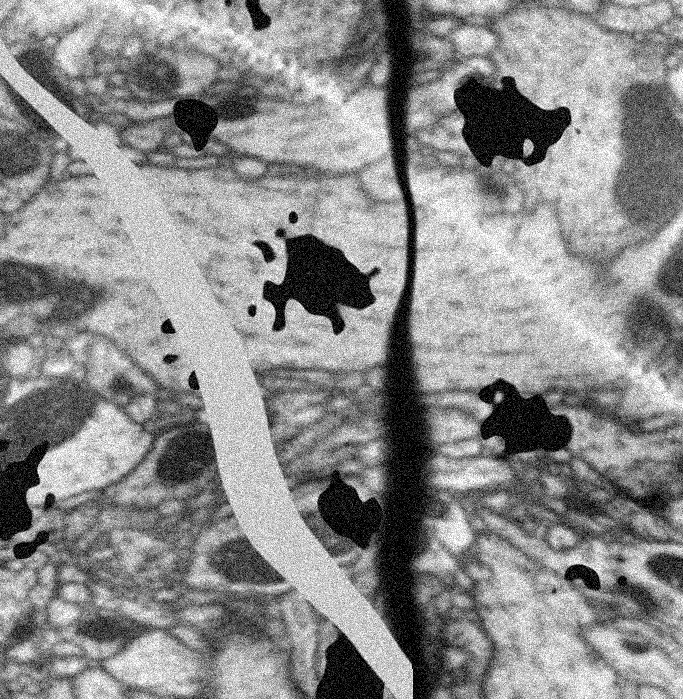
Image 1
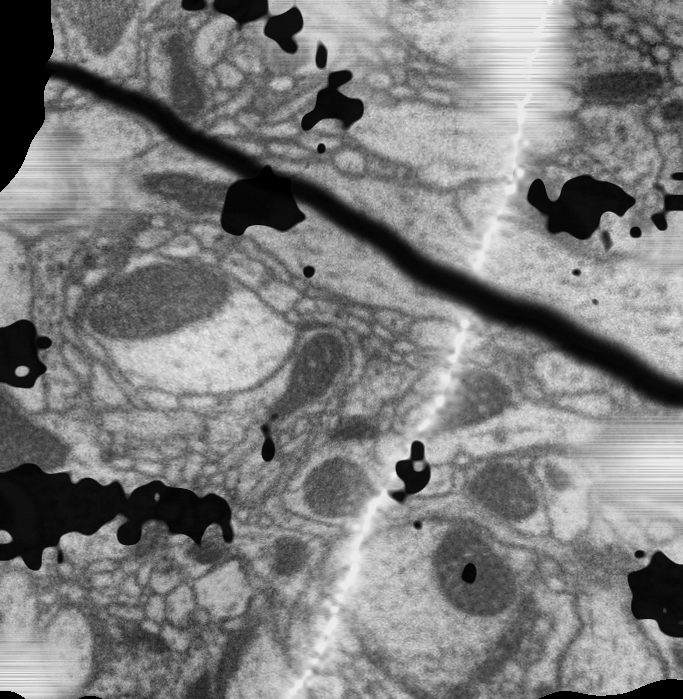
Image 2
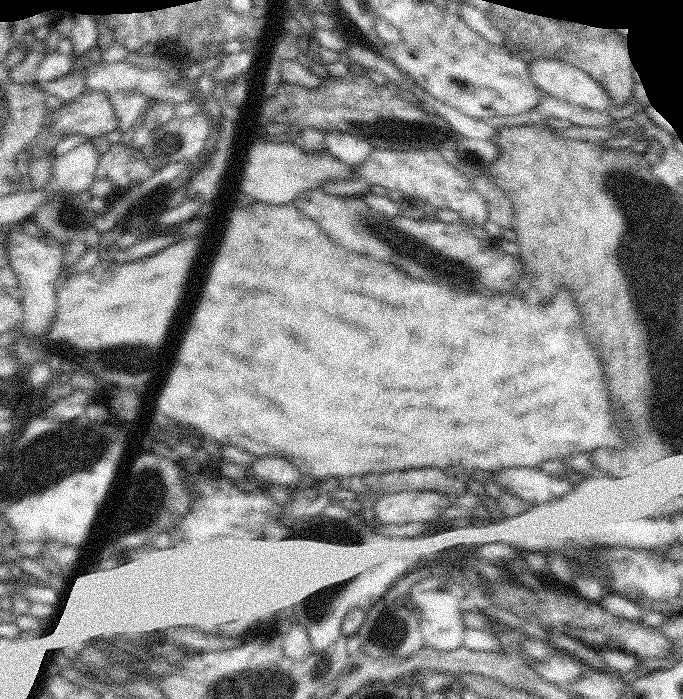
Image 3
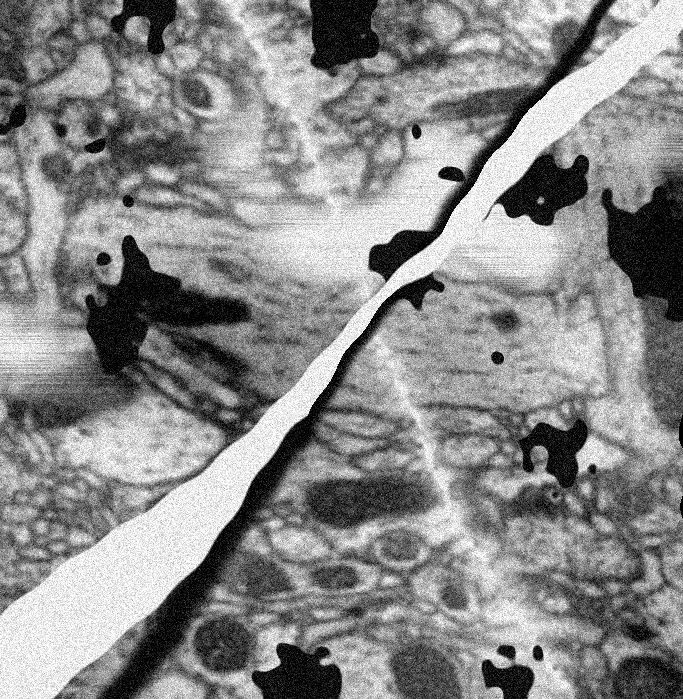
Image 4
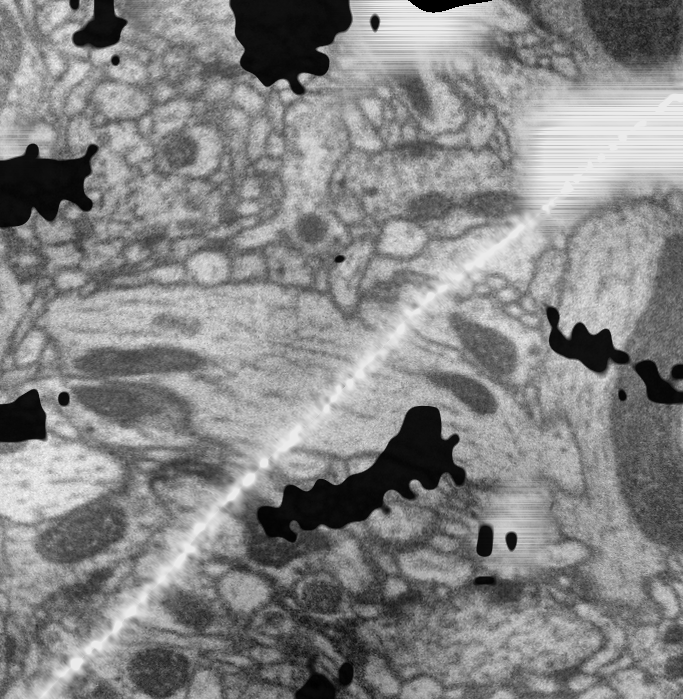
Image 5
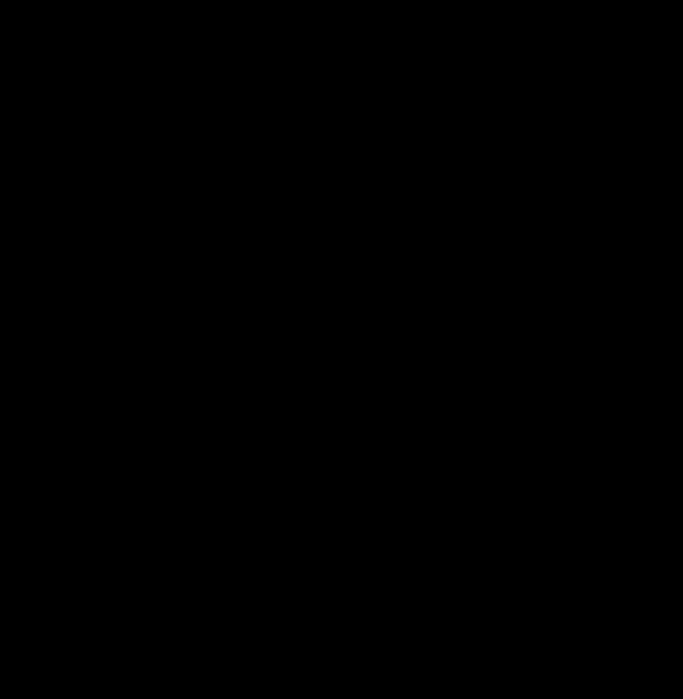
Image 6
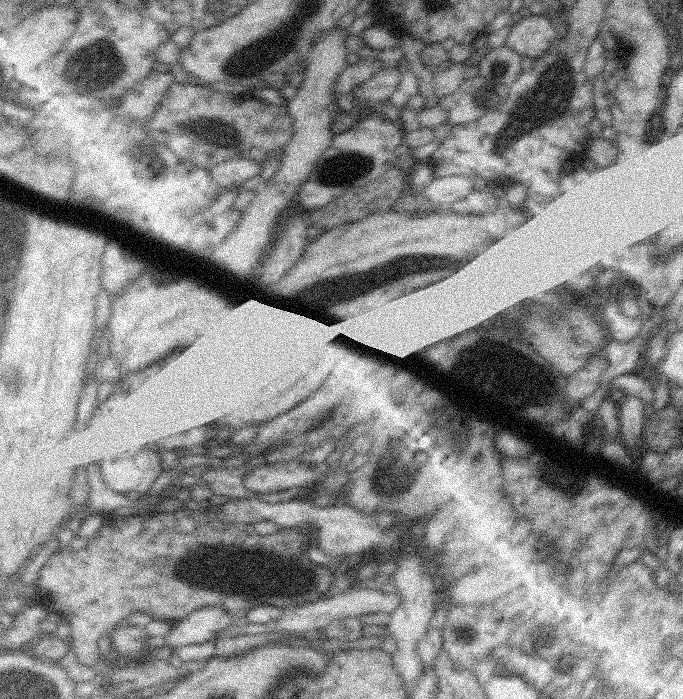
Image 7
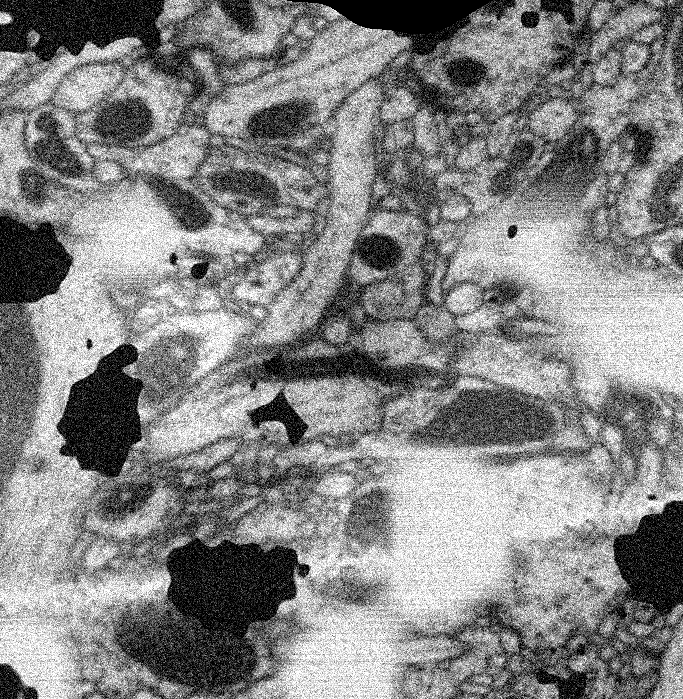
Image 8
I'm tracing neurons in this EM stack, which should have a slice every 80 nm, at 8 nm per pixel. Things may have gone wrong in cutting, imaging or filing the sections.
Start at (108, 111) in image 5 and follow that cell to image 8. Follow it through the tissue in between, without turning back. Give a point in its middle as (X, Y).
(555, 121)

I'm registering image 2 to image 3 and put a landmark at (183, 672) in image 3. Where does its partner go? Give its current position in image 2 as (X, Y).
(298, 467)

